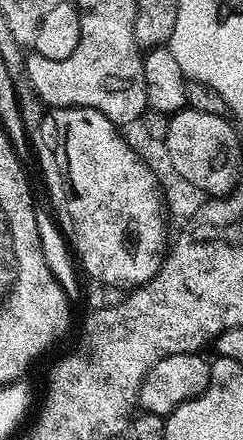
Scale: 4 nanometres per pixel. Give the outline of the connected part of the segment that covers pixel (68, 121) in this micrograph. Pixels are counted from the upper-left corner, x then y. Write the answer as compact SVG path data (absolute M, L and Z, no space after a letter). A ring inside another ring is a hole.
M61 106L49 109L41 122L40 133L46 156L38 162L38 166L44 169L46 177L52 178L48 186L48 194L52 197L51 209L79 269L84 274L88 273L91 281L121 288L143 286L159 272L169 241L164 231L165 202L154 172L130 148L117 123L94 108Z

